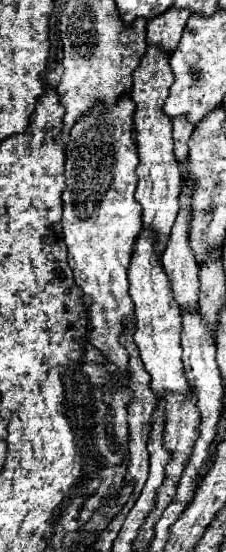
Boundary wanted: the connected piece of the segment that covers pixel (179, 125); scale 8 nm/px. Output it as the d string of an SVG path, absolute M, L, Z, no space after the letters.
M172 120L172 126L174 126L174 156L180 164L184 164L188 160L188 138L194 128L190 128L186 120Z

